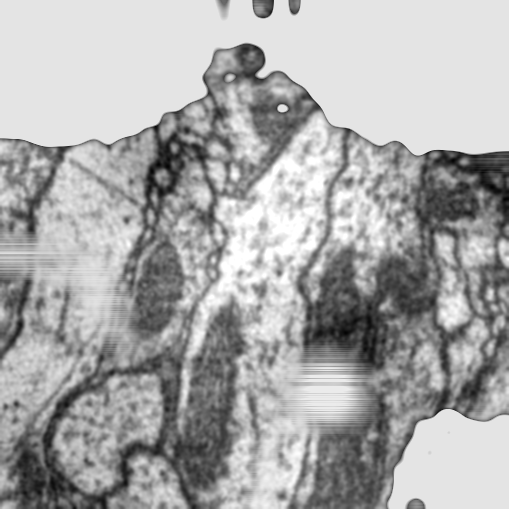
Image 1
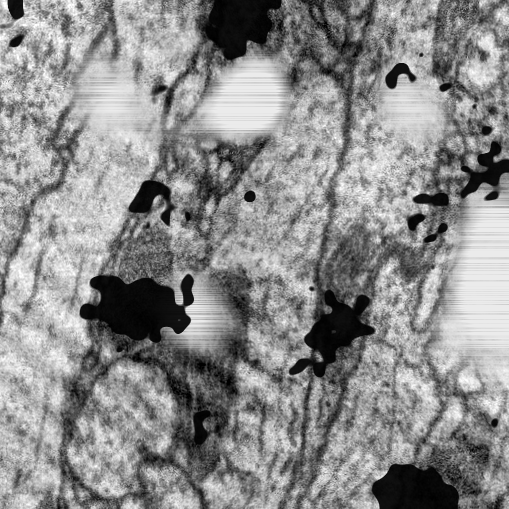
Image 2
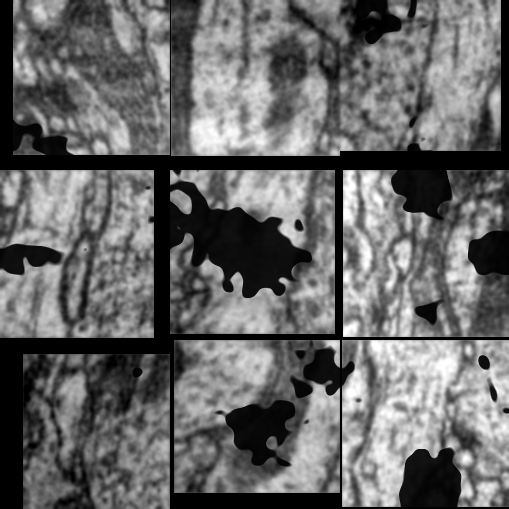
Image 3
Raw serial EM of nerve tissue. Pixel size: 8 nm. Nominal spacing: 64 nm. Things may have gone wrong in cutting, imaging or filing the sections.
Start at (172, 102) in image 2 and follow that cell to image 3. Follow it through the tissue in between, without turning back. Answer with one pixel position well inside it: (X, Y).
(10, 191)

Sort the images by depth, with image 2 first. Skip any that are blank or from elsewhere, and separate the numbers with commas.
2, 1, 3

